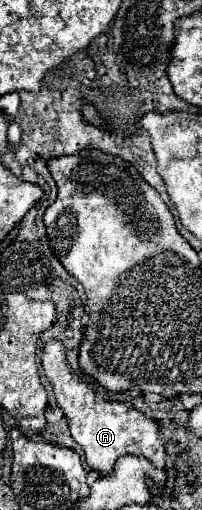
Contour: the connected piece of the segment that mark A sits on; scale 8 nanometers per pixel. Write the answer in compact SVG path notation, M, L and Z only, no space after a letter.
M48 342L42 352L42 368L48 378L48 382L54 388L54 396L58 406L64 412L64 418L68 422L72 438L84 448L86 464L100 472L102 476L110 476L114 470L114 462L118 456L134 454L144 456L150 460L156 468L166 470L166 450L158 436L158 424L144 414L140 414L136 408L130 408L122 402L106 400L102 394L92 392L88 384L84 384L78 376L74 376L66 364L64 348L60 342Z

